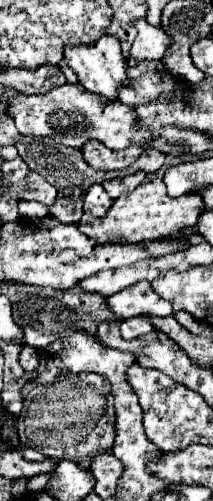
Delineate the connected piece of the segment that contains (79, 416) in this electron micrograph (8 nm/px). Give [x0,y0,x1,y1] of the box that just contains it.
[17,373,115,471]

